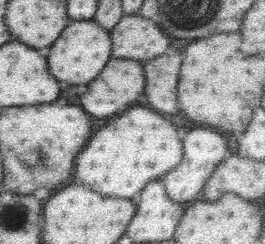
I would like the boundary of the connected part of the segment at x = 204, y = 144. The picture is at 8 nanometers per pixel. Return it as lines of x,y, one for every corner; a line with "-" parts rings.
204,128
190,130
182,144
184,144
184,148
180,164
162,176
160,180
165,186
168,196
174,202
187,205
198,201
198,196
200,196
200,192
202,192
214,169
225,158
232,156
235,150
228,148
228,142
224,140
224,136
220,136
218,132
212,132
212,130
204,130

